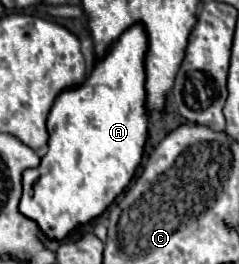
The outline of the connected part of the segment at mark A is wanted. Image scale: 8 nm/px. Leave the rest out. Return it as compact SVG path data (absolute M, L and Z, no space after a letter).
M134 24L126 30L110 48L110 52L94 64L92 76L78 88L64 90L48 116L48 152L42 156L36 168L22 174L22 200L20 212L34 220L48 240L64 240L74 234L76 228L90 224L98 218L118 194L128 186L136 166L142 160L142 148L148 138L148 112L146 112L146 90L144 90L144 54L146 54L146 32L142 24Z

